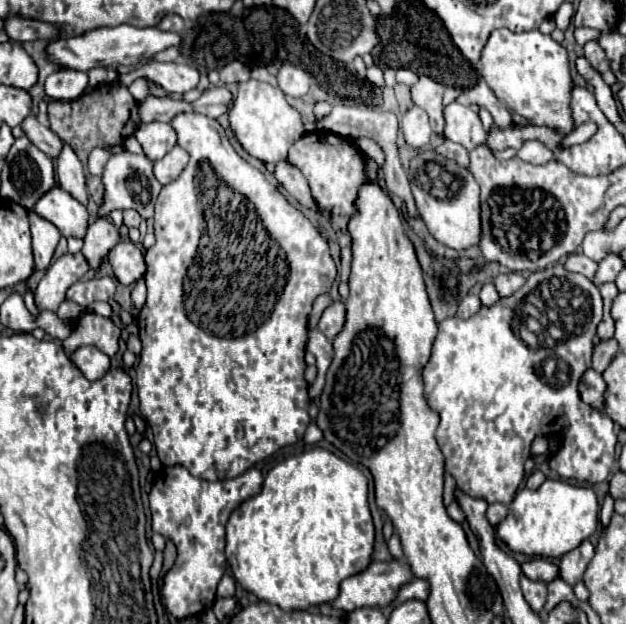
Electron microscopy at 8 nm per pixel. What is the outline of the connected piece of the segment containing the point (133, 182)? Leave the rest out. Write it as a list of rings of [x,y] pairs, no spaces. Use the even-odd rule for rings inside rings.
[[[128,150],[112,154],[104,166],[102,184],[104,184],[104,200],[102,200],[102,206],[98,208],[98,216],[106,216],[114,208],[118,208],[118,210],[134,208],[140,212],[140,216],[144,220],[154,216],[154,204],[162,190],[162,184],[154,178],[152,162],[144,154],[132,154]]]

